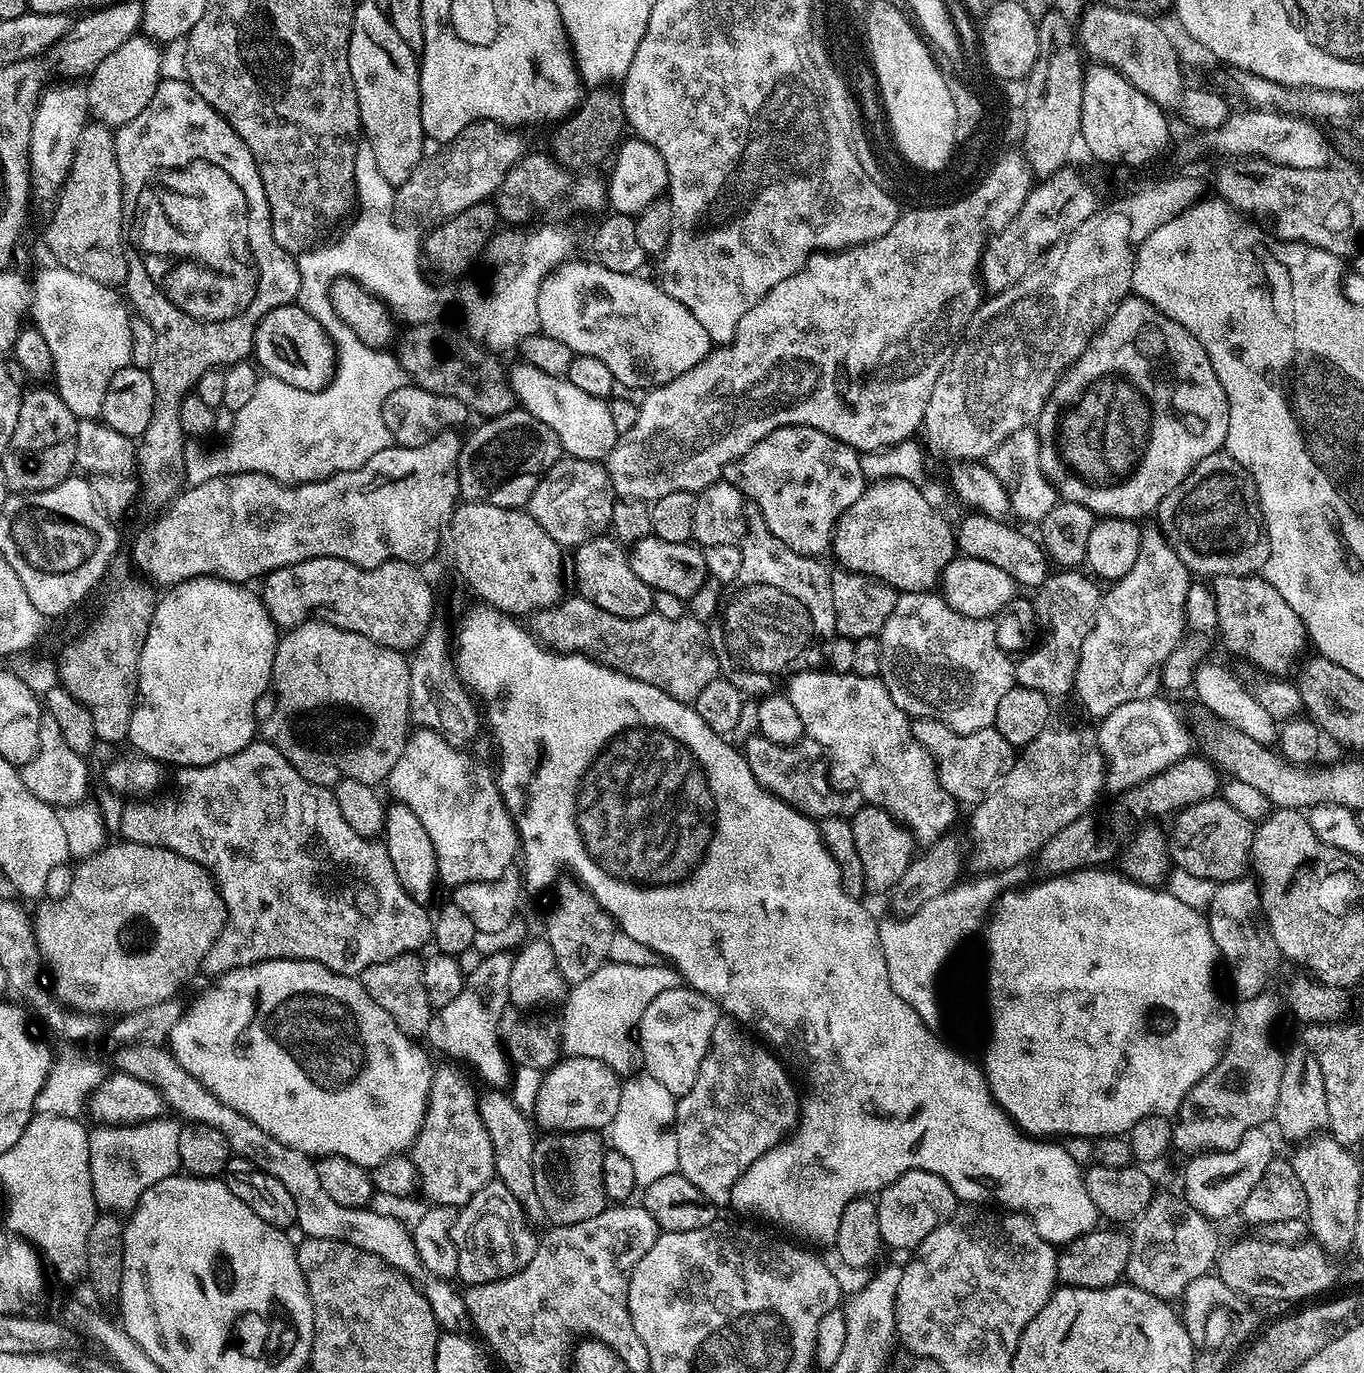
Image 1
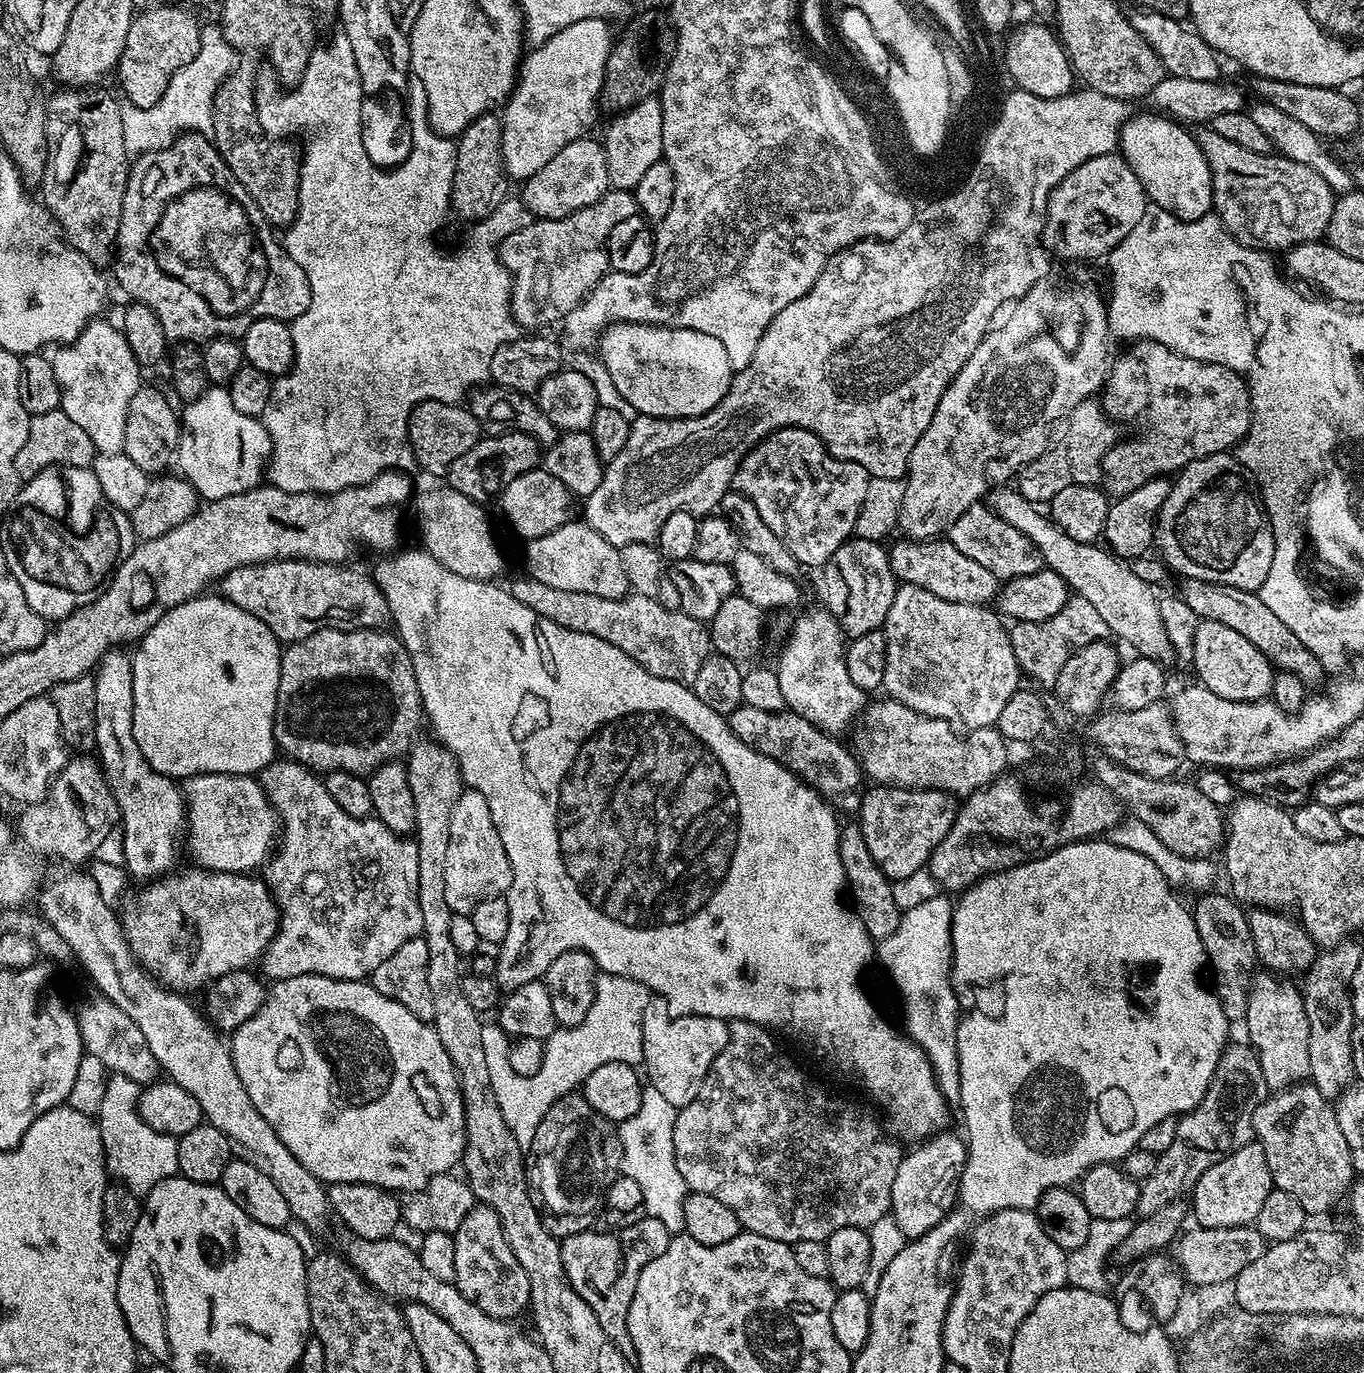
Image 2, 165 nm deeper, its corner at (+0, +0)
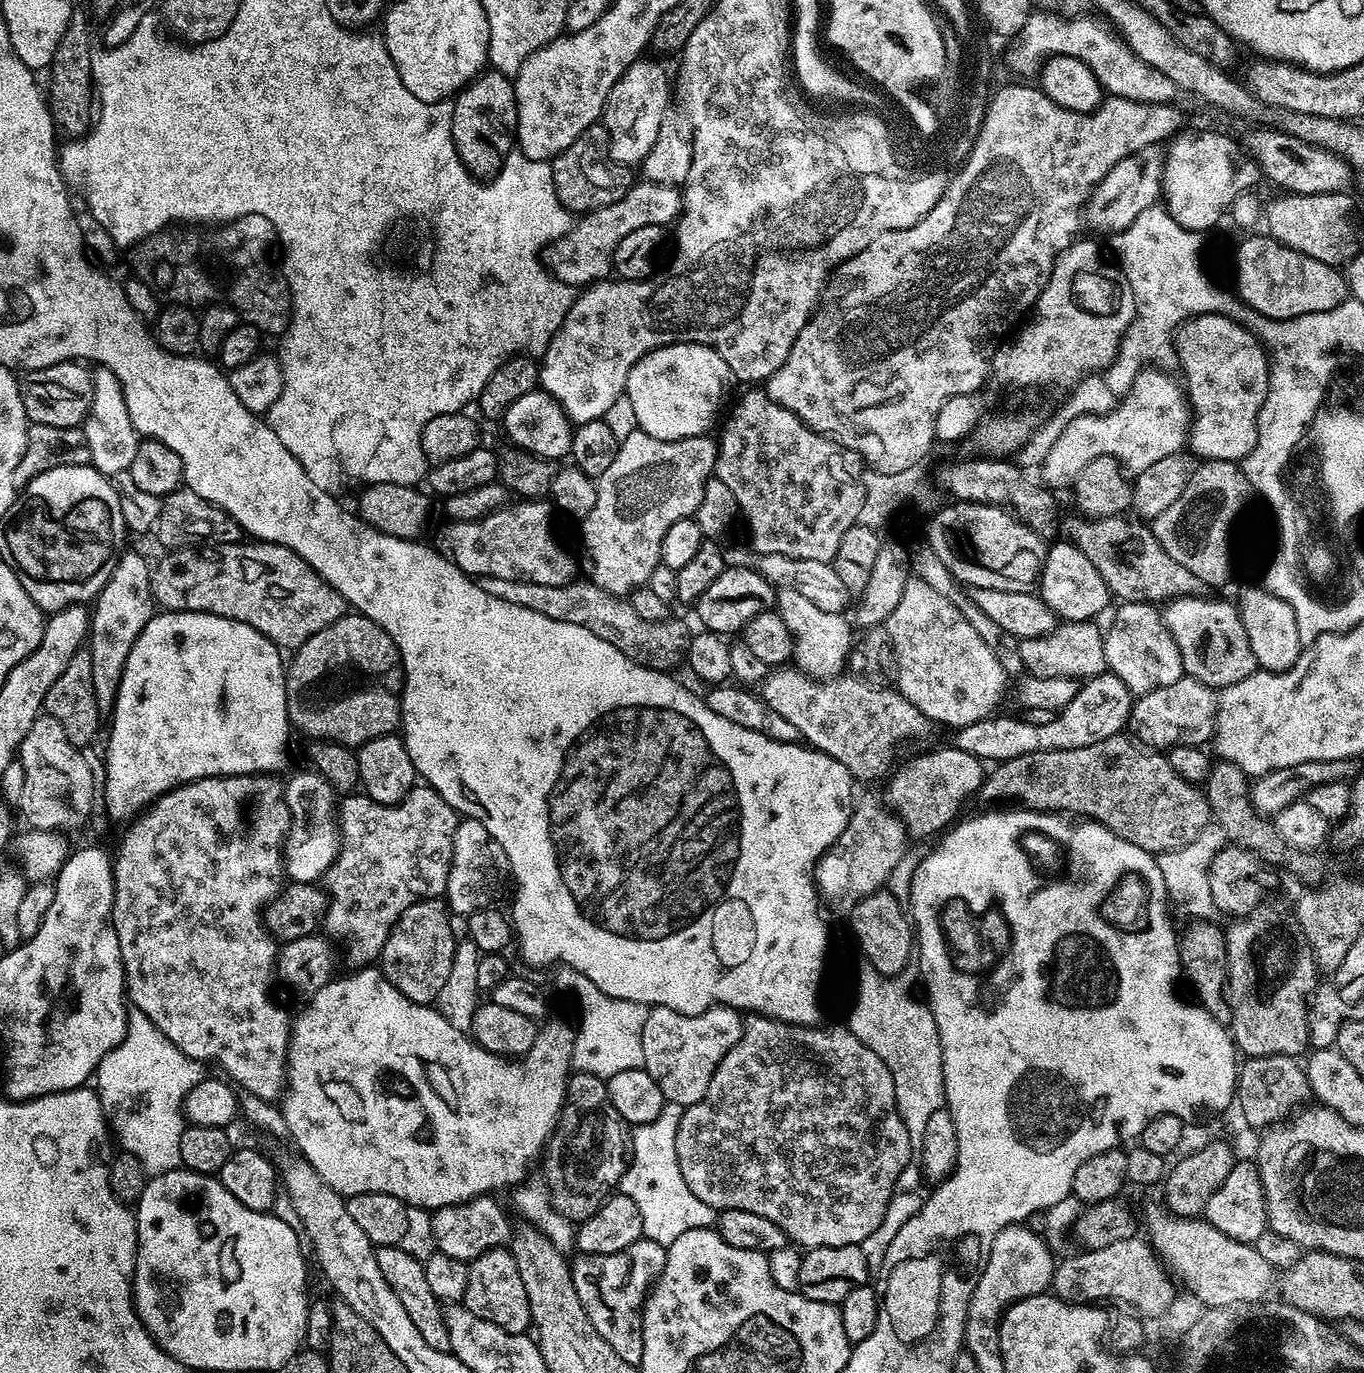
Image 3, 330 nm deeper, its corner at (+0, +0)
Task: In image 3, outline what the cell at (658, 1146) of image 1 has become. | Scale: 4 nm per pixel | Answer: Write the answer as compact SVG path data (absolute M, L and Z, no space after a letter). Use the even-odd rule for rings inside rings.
M665 1103L654 1122L637 1124L631 1129L630 1159L618 1185L622 1195L631 1198L634 1206L638 1206L638 1214L642 1214L643 1239L665 1246L686 1234L686 1230L713 1227L718 1215L717 1209L706 1206L702 1198L694 1198L694 1190L686 1186L678 1166L676 1139L684 1110L685 1105Z

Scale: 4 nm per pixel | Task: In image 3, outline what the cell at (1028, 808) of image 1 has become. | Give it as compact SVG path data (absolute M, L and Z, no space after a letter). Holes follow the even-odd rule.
M1185 675L1170 686L1162 686L1139 697L1132 705L1130 732L1145 749L1167 750L1175 746L1204 746L1216 730L1217 693L1208 685Z

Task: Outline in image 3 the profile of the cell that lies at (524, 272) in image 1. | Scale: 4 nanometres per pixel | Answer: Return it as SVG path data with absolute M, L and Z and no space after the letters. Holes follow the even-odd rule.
M646 179L633 183L632 189L618 202L614 202L605 208L599 208L593 212L585 212L573 223L572 229L562 238L553 240L542 253L542 259L549 272L557 276L562 282L573 286L591 286L607 277L610 272L610 257L614 246L630 234L630 230L638 230L638 226L654 226L662 224L671 225L679 217L682 211L682 192L680 188L674 186L662 186Z

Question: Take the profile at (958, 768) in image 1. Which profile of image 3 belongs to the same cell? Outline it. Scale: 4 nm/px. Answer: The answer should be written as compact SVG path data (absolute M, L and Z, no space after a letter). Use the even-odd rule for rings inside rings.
M780 666L769 671L760 681L758 695L766 707L787 718L811 747L842 762L856 782L887 777L893 767L892 755L896 752L896 744L911 736L924 736L934 728L933 721L927 720L895 687L867 684L851 674L841 674L832 680L816 680L795 666Z

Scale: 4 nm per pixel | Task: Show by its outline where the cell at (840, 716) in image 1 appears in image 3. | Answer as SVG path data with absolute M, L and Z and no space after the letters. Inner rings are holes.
M776 588L775 611L780 613L782 622L786 622L786 630L790 630L792 635L792 660L795 667L816 680L832 680L845 671L848 654L854 643L854 632L847 615L821 610L803 594L798 594L798 590L789 588Z

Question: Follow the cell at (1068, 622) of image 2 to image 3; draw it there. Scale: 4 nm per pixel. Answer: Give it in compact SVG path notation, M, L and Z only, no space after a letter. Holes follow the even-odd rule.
M1090 620L1060 622L1044 636L1020 641L1020 653L1025 669L1034 676L1042 678L1071 676L1077 682L1107 673L1104 632L1098 625L1099 623Z

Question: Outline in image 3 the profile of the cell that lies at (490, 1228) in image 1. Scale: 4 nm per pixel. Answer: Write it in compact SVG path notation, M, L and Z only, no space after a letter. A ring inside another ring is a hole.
M507 1247L486 1250L486 1254L482 1254L468 1264L466 1294L462 1303L470 1310L470 1314L478 1314L478 1318L486 1318L486 1322L494 1322L494 1326L502 1326L502 1330L523 1333L529 1331L532 1315L530 1314L530 1302L526 1298L526 1286L522 1286L522 1274L518 1274L518 1266Z

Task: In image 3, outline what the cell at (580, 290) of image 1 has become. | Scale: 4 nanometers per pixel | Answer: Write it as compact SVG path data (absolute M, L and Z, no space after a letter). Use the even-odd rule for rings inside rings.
M671 344L647 352L628 375L626 398L634 406L636 427L659 440L681 440L711 433L716 411L734 377L713 348L704 344Z

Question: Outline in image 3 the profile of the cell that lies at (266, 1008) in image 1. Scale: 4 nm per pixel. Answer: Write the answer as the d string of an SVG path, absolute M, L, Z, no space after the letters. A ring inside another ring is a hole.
M364 966L359 969L357 976L352 976L349 980L339 980L333 978L327 984L322 984L320 989L310 997L307 997L304 1009L300 1013L295 1013L294 1019L290 1024L290 1035L288 1037L288 1074L286 1077L286 1091L282 1096L282 1111L285 1120L285 1126L288 1128L287 1135L292 1138L293 1142L300 1147L299 1155L307 1160L310 1166L314 1166L314 1170L318 1170L318 1178L322 1178L322 1182L326 1182L326 1186L330 1186L338 1195L342 1197L350 1197L354 1194L366 1194L367 1192L385 1192L386 1194L394 1194L394 1198L398 1198L410 1208L423 1208L426 1202L424 1200L441 1199L440 1192L464 1192L462 1194L464 1200L472 1200L475 1196L486 1196L496 1194L503 1184L519 1185L522 1179L520 1168L524 1173L528 1174L533 1171L532 1163L539 1161L545 1151L545 1142L552 1136L552 1132L556 1129L556 1123L560 1120L560 1111L564 1108L564 1098L568 1095L568 1078L570 1073L564 1069L564 1024L560 1028L548 1028L548 1036L536 1036L536 1045L530 1046L530 1050L524 1056L516 1058L505 1058L503 1056L493 1056L484 1048L480 1047L471 1035L454 1030L450 1026L450 1022L438 1012L435 1007L427 1004L416 1004L410 998L406 998L395 988L388 979L384 977L384 973L376 966Z

